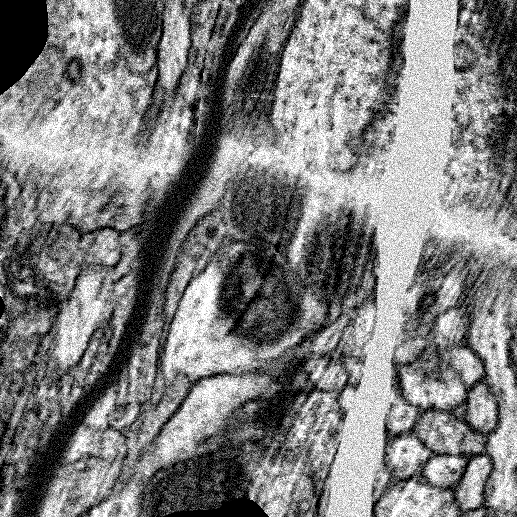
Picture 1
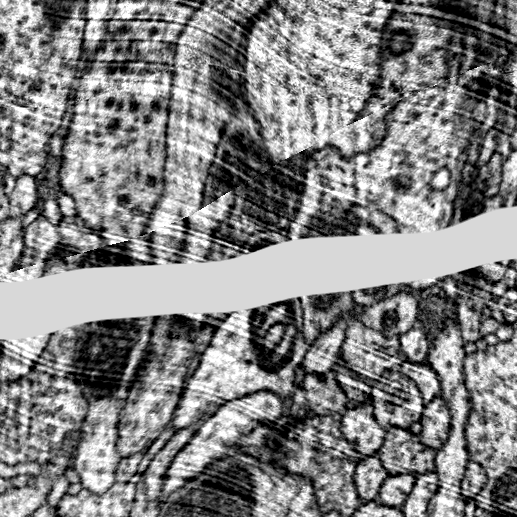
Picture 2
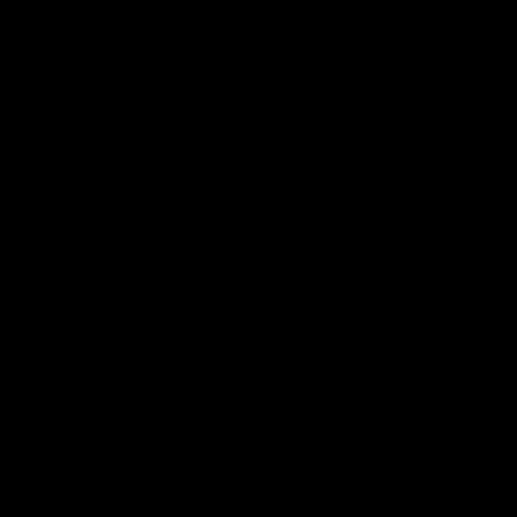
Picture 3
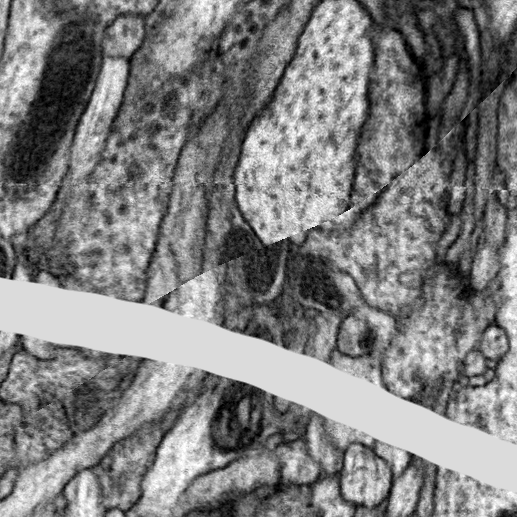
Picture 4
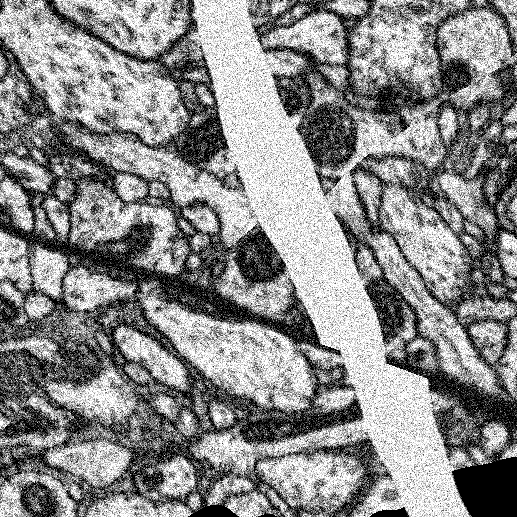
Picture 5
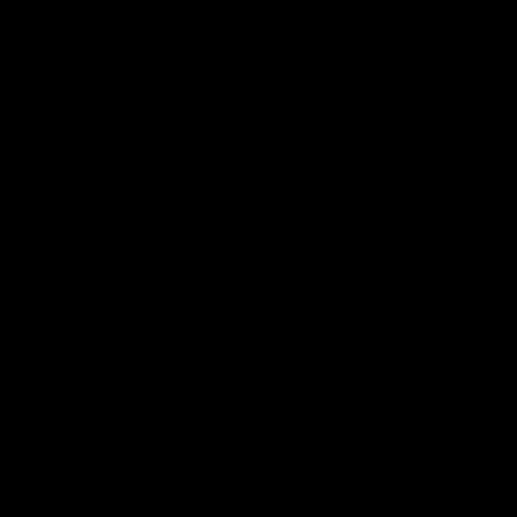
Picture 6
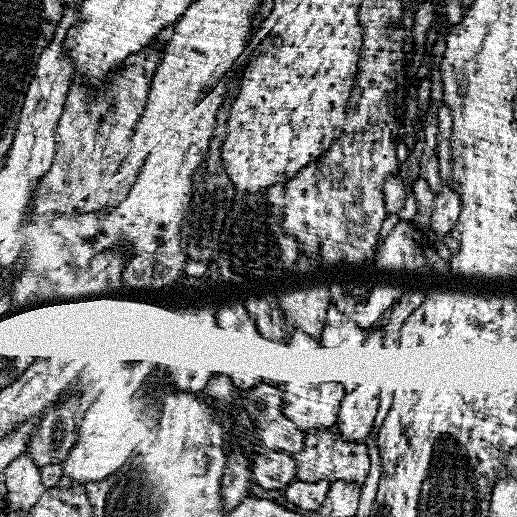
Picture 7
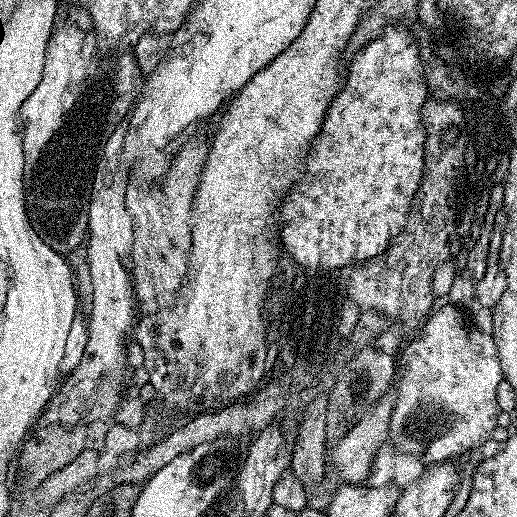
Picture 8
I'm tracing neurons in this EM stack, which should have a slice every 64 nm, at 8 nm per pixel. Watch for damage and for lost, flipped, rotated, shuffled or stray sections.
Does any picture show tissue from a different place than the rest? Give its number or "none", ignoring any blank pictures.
5

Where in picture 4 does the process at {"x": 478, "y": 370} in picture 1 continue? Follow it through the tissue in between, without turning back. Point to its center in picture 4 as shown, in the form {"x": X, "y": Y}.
{"x": 397, "y": 456}

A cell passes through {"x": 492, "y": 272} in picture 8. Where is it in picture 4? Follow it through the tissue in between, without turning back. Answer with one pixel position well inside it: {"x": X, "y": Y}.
{"x": 486, "y": 265}

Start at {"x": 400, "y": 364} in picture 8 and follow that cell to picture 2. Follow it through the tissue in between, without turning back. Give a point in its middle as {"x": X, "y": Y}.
{"x": 366, "y": 351}

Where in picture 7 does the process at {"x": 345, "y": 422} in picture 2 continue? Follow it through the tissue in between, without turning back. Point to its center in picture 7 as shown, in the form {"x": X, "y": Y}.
{"x": 280, "y": 434}

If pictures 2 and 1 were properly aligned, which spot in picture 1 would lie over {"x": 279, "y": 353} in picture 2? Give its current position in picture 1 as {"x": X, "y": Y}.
{"x": 268, "y": 331}

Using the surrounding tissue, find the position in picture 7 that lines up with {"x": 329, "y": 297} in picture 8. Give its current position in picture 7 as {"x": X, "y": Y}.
{"x": 261, "y": 220}

